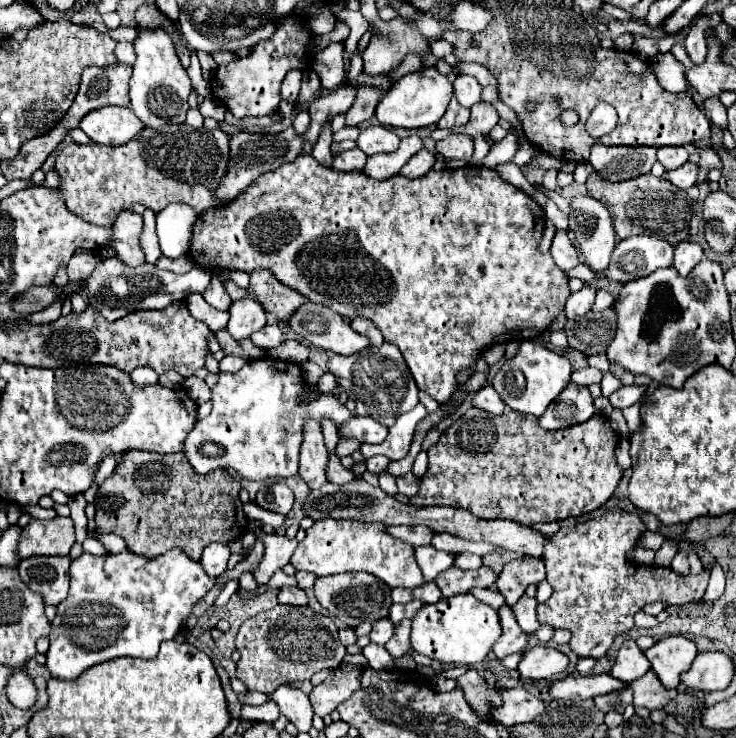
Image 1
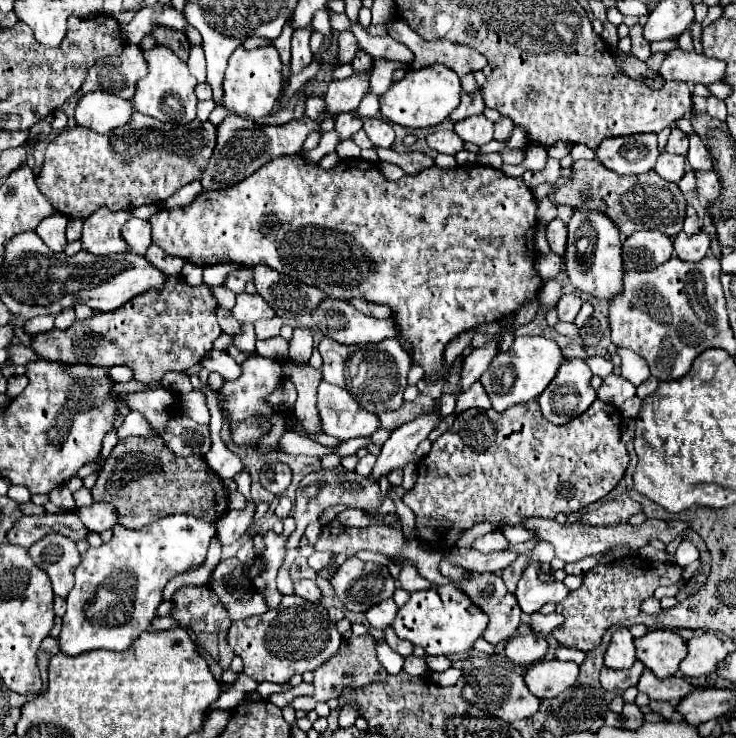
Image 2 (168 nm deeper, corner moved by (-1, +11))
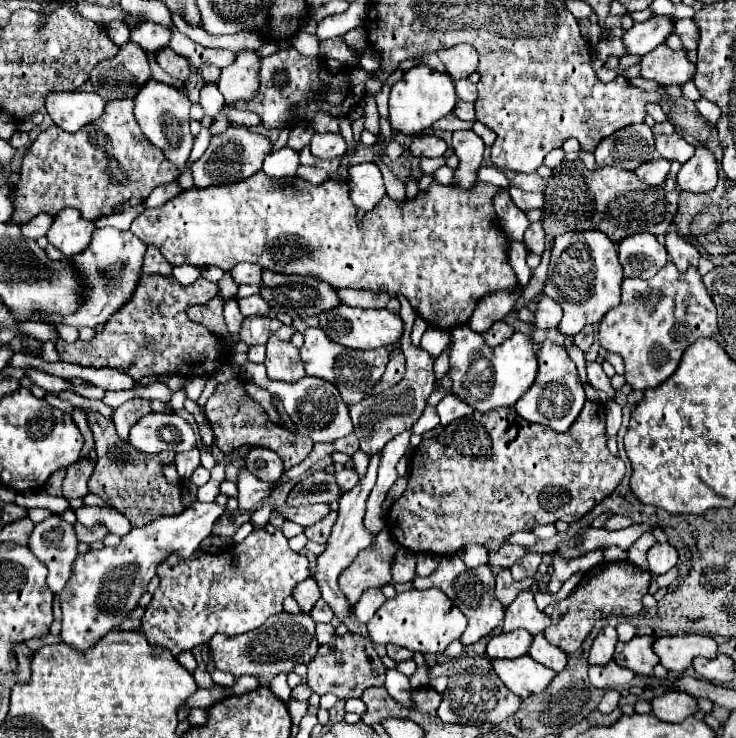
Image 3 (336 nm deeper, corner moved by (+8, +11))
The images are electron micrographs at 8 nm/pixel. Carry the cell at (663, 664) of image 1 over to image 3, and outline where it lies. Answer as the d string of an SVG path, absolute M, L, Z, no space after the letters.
M633 637L627 643L617 643L615 663L631 669L635 675L651 675L657 665L657 655L653 653L653 637Z

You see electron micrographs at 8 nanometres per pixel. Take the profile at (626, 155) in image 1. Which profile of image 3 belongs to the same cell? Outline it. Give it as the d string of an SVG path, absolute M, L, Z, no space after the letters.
M645 123L627 125L617 133L605 137L595 149L595 159L599 167L619 167L633 171L641 163L653 159L655 141L653 133Z

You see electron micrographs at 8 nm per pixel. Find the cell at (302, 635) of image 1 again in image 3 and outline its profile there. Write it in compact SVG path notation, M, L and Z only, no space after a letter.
M281 613L281 615L273 615L269 617L269 621L265 621L265 625L237 635L237 637L213 637L213 641L209 641L211 653L213 653L213 661L215 667L221 671L229 671L235 677L241 675L253 675L265 681L271 681L277 673L285 671L293 671L293 667L297 663L309 663L315 653L317 653L317 639L315 639L315 621L301 613L301 615L289 615L289 613Z

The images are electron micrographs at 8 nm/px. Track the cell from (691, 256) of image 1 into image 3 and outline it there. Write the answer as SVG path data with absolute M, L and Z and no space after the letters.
M675 231L665 235L665 249L667 249L667 253L669 253L669 261L671 261L679 271L685 273L689 267L697 267L699 251L697 251L689 241L685 241L681 235L677 235Z

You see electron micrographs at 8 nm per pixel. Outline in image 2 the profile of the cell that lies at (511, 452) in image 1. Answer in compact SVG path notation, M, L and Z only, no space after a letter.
M596 399L590 409L578 417L574 417L570 423L566 425L552 425L550 421L546 421L538 409L538 403L536 401L528 401L524 405L514 405L502 413L494 411L494 409L488 409L488 413L482 413L480 409L466 409L464 413L458 413L456 419L454 419L454 425L442 433L434 443L432 443L432 451L420 459L418 463L418 481L414 485L412 491L408 491L402 501L416 513L416 537L420 541L426 541L428 545L434 545L434 549L440 549L440 551L448 551L450 547L454 547L458 537L464 533L464 529L468 529L470 525L474 523L482 523L482 521L490 521L496 525L496 529L500 529L502 525L518 525L522 517L546 517L546 519L554 519L558 513L574 513L598 499L602 499L604 495L608 495L616 483L622 479L626 467L628 467L628 451L620 439L620 433L622 433L622 415L620 411L612 405L612 403L606 403L606 401L600 401Z

